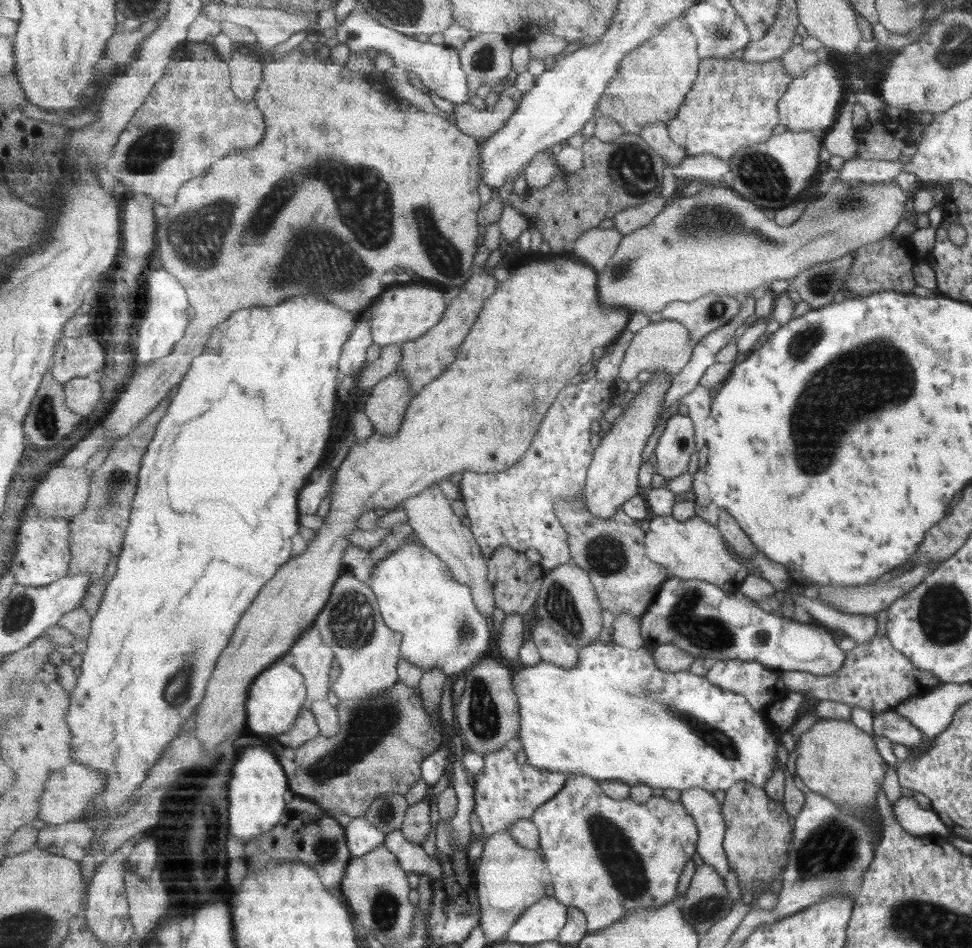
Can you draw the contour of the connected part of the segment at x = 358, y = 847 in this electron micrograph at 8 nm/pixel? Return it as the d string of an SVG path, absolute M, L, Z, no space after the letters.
M364 817L351 819L345 830L353 857L365 856L379 848L386 841L386 834L375 828Z

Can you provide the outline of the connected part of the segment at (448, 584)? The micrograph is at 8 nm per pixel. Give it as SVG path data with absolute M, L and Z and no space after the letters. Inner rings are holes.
M409 538L399 550L370 569L370 585L378 596L380 611L390 628L403 635L402 656L409 662L424 671L440 668L447 676L455 676L457 679L463 672L470 671L478 660L490 652L489 622L476 607L471 588L456 581L449 566L421 542Z

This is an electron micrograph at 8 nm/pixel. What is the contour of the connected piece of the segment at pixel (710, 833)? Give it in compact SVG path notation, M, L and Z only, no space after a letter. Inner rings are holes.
M688 788L687 790L682 791L680 800L686 805L686 809L691 813L691 816L694 816L699 831L696 859L699 863L711 865L711 868L714 868L714 871L721 876L728 897L733 905L735 901L739 899L741 892L738 888L735 872L728 870L727 859L722 847L724 822L721 816L719 803L715 801L711 792L707 792L701 788Z

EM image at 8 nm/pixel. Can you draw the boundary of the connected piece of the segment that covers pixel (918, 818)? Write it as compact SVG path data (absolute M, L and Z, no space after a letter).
M897 797L892 804L892 813L899 826L912 837L951 837L951 832L939 817L932 810L919 807L912 797Z

